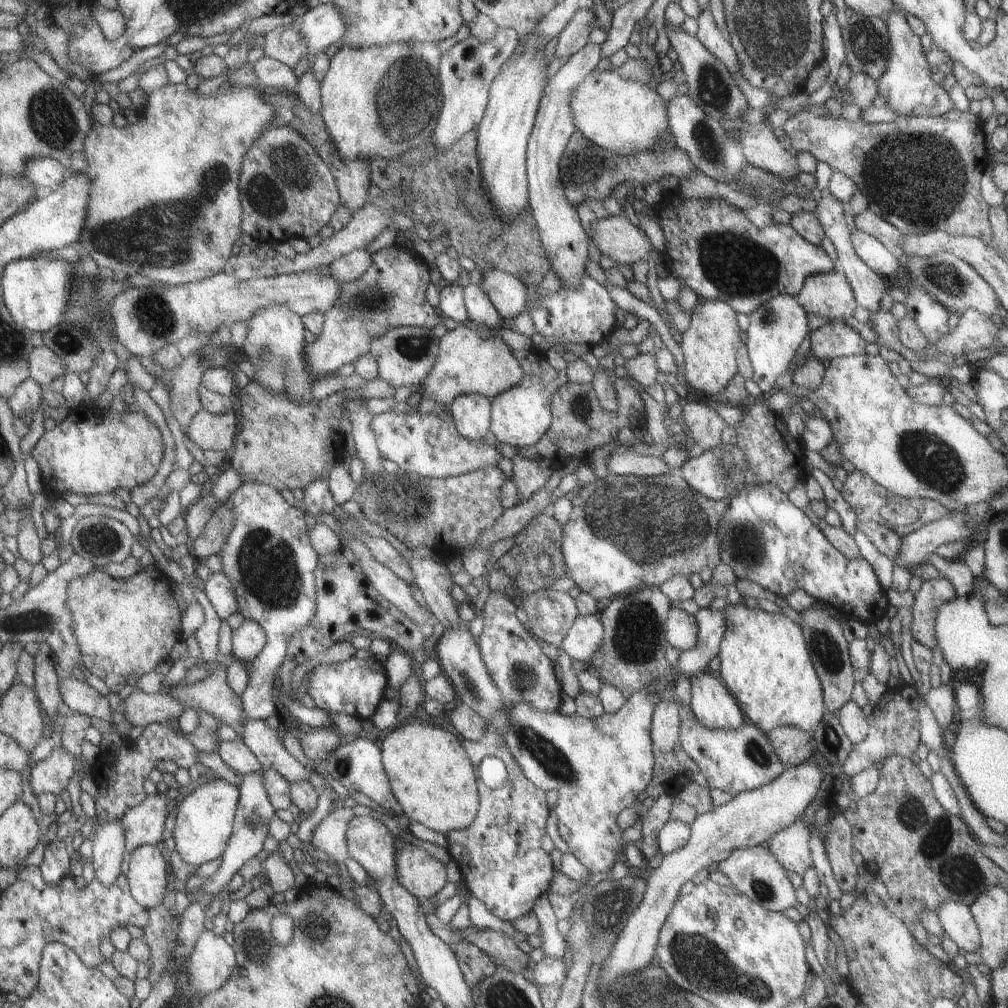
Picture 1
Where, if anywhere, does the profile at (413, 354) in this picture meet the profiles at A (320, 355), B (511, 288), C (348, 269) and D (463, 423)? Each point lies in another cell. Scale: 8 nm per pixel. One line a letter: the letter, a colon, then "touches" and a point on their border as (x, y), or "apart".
A: touches (400, 326)
B: apart
C: apart
D: apart

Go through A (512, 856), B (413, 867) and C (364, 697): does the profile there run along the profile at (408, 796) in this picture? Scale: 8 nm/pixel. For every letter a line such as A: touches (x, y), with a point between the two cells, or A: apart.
A: touches (474, 819)
B: apart
C: apart

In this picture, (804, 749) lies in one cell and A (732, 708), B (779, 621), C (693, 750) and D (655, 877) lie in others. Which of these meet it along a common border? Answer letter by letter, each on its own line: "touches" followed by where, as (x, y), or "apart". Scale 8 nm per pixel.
A: apart
B: touches (788, 726)
C: touches (773, 751)
D: touches (798, 763)

